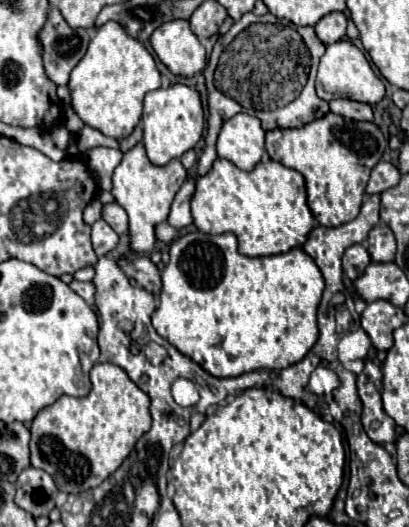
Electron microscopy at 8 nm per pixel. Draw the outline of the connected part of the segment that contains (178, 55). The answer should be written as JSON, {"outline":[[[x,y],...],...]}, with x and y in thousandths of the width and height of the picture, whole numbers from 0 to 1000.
{"outline":[[[455,38],[396,46],[377,57],[367,83],[386,110],[430,144],[469,148],[504,129],[504,95]]]}

